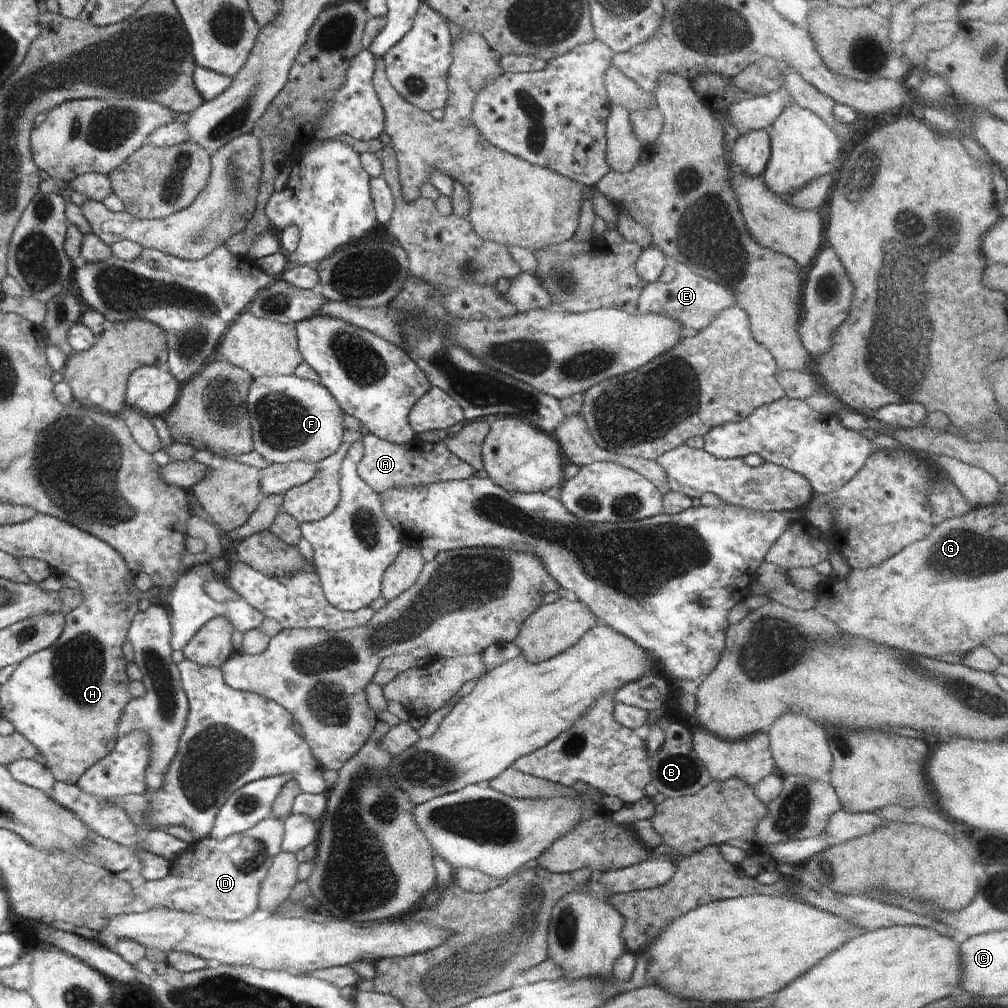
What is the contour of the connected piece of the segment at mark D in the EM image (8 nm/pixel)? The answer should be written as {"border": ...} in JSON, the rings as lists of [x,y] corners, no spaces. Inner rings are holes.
{"border":[[[269,816],[258,822],[253,828],[241,834],[229,835],[225,840],[214,841],[209,837],[190,843],[184,853],[170,862],[170,869],[165,878],[158,881],[146,881],[140,888],[133,890],[135,898],[142,898],[148,909],[165,908],[169,910],[186,910],[214,918],[220,921],[242,921],[259,908],[258,894],[260,884],[266,877],[273,859],[281,852],[284,819]]]}

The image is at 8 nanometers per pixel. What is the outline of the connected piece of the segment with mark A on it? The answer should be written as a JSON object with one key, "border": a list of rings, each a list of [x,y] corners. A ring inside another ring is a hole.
{"border":[[[368,433],[362,442],[364,453],[358,464],[357,474],[378,494],[389,489],[422,487],[437,481],[468,479],[475,476],[474,468],[464,460],[458,459],[445,446],[445,440],[438,444],[429,444],[420,440],[405,444],[393,444]]]}

